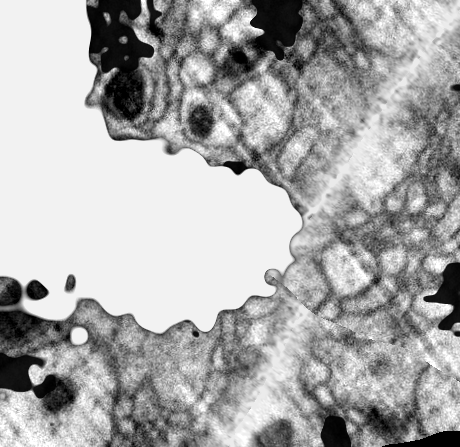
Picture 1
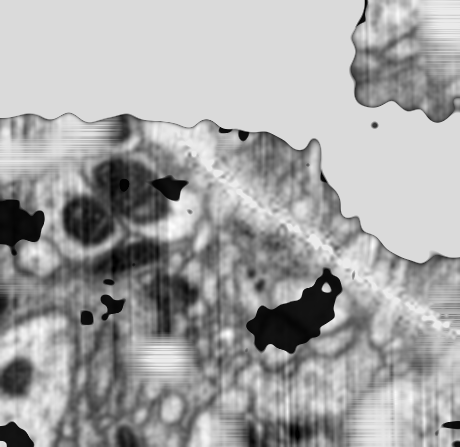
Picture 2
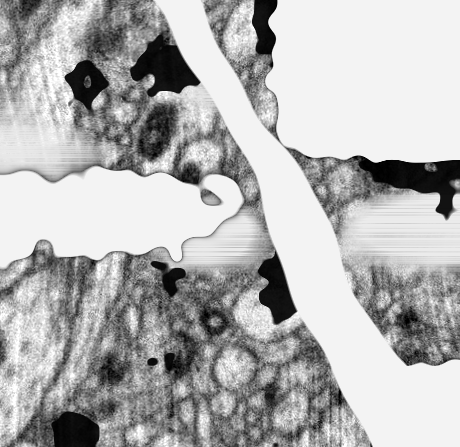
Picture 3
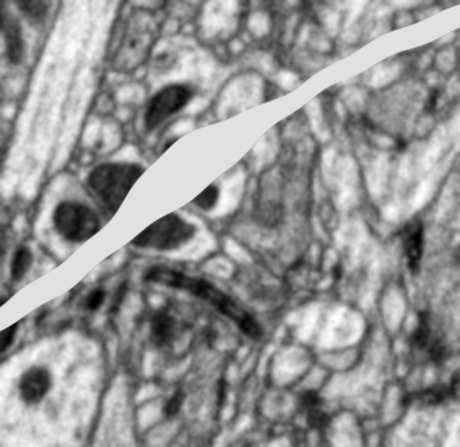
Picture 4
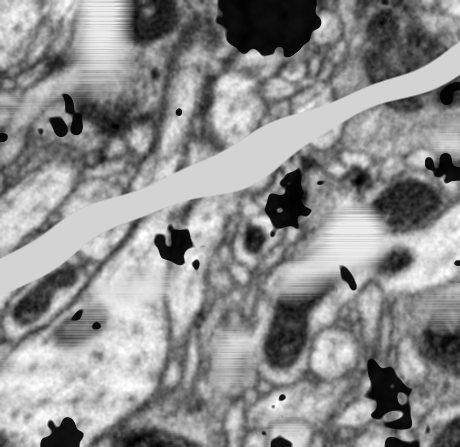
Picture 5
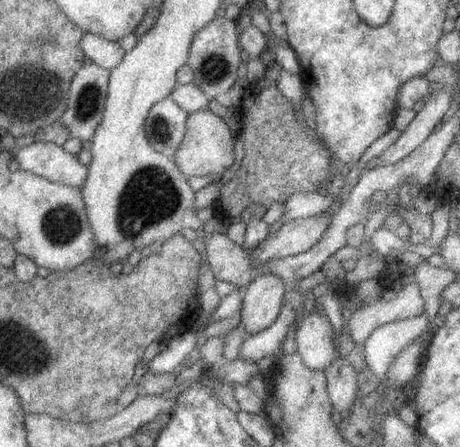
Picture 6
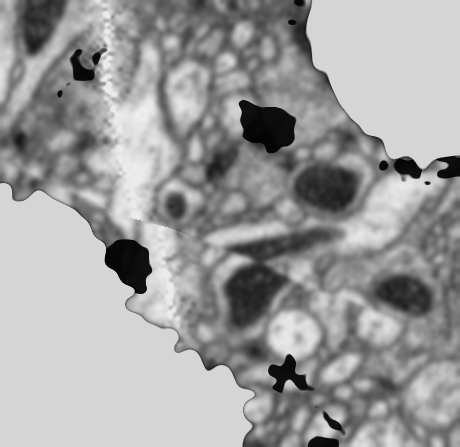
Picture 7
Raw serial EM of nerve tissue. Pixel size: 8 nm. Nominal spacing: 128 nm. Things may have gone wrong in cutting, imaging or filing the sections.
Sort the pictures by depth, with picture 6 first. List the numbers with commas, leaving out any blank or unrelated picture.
6, 1, 2, 4, 3, 7, 5

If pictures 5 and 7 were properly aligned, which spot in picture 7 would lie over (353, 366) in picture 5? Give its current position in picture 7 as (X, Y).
(310, 342)

